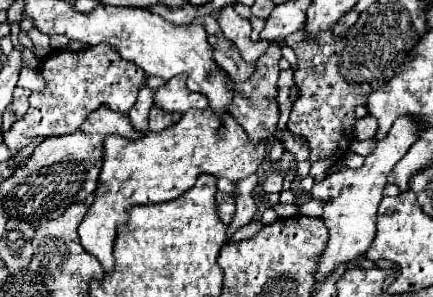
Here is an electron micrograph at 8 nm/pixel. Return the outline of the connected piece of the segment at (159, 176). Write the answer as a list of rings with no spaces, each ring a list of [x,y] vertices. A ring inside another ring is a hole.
[[[210,107],[206,110],[188,110],[180,122],[156,134],[148,132],[140,140],[110,136],[104,142],[104,164],[98,178],[96,200],[78,228],[80,244],[86,252],[98,258],[104,272],[112,272],[116,228],[128,221],[130,206],[174,200],[190,190],[200,174],[212,174],[216,178],[238,182],[256,174],[264,158],[266,142],[252,144],[248,134],[230,114],[219,117]],[[220,128],[224,130],[220,132]]]

